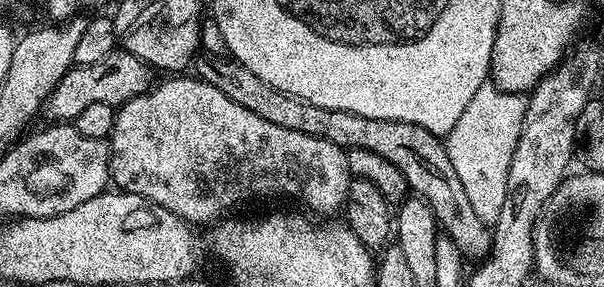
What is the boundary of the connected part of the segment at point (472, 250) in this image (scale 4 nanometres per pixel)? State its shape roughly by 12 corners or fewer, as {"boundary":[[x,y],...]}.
{"boundary":[[232,57],[196,74],[251,113],[387,157],[466,256],[492,251],[442,136],[319,109]]}

